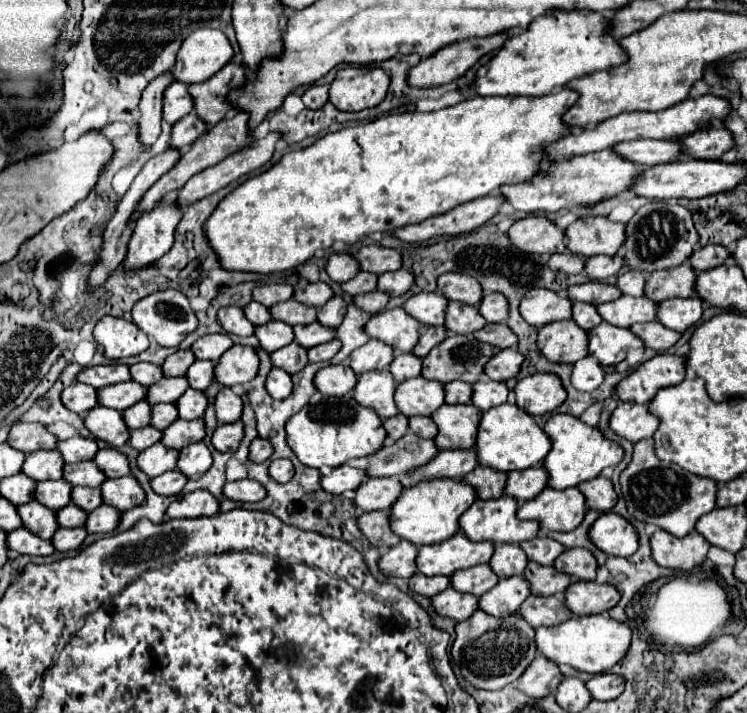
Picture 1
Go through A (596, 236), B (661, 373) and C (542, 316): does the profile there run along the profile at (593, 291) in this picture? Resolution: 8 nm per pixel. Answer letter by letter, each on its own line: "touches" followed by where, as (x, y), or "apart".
A: apart
B: apart
C: touches (568, 297)

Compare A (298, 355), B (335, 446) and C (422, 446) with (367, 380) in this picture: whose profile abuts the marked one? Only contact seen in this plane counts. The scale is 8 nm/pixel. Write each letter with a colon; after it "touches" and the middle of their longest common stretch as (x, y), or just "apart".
A: apart
B: touches (367, 406)
C: apart

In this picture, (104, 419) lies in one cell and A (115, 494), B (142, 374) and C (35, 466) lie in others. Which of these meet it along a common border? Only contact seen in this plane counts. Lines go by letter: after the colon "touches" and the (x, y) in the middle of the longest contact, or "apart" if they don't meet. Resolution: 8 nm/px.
A: apart
B: apart
C: apart

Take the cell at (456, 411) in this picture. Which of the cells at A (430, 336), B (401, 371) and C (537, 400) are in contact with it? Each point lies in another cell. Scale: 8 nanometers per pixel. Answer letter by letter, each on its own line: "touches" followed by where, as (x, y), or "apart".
A: apart
B: apart
C: apart

